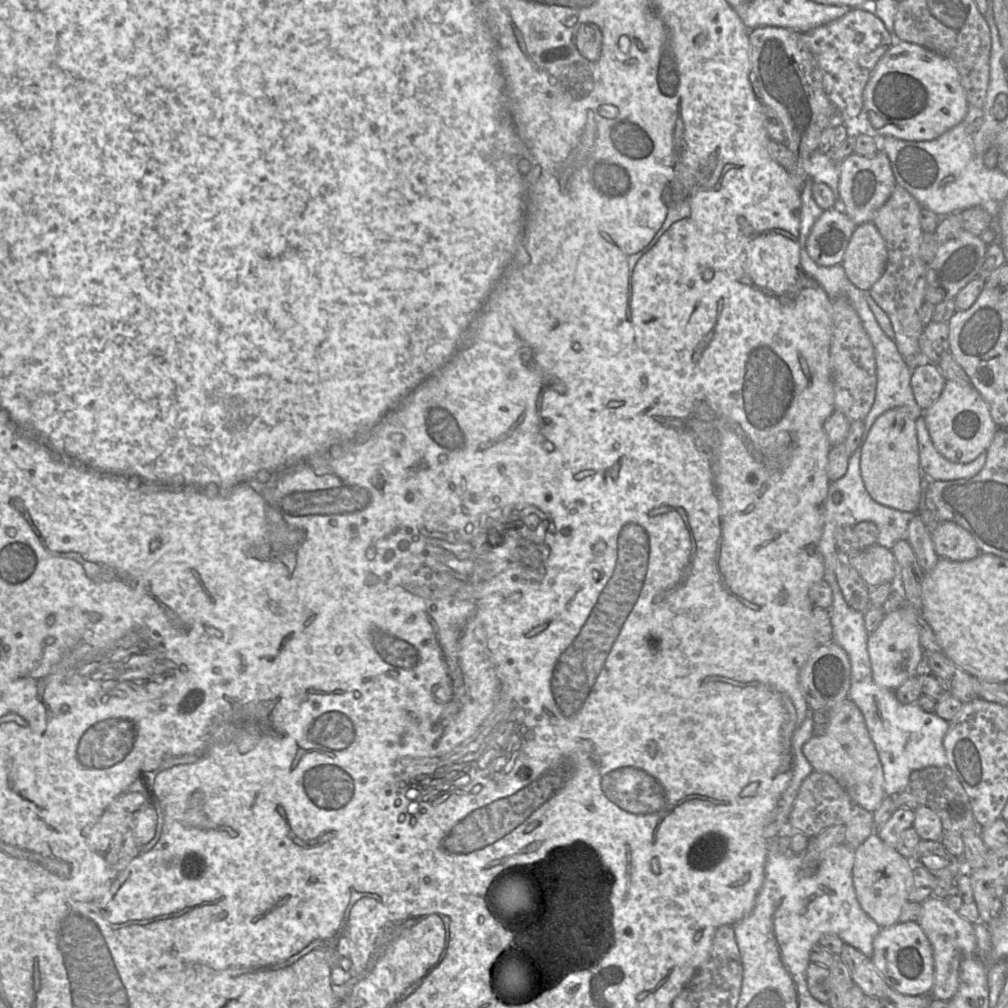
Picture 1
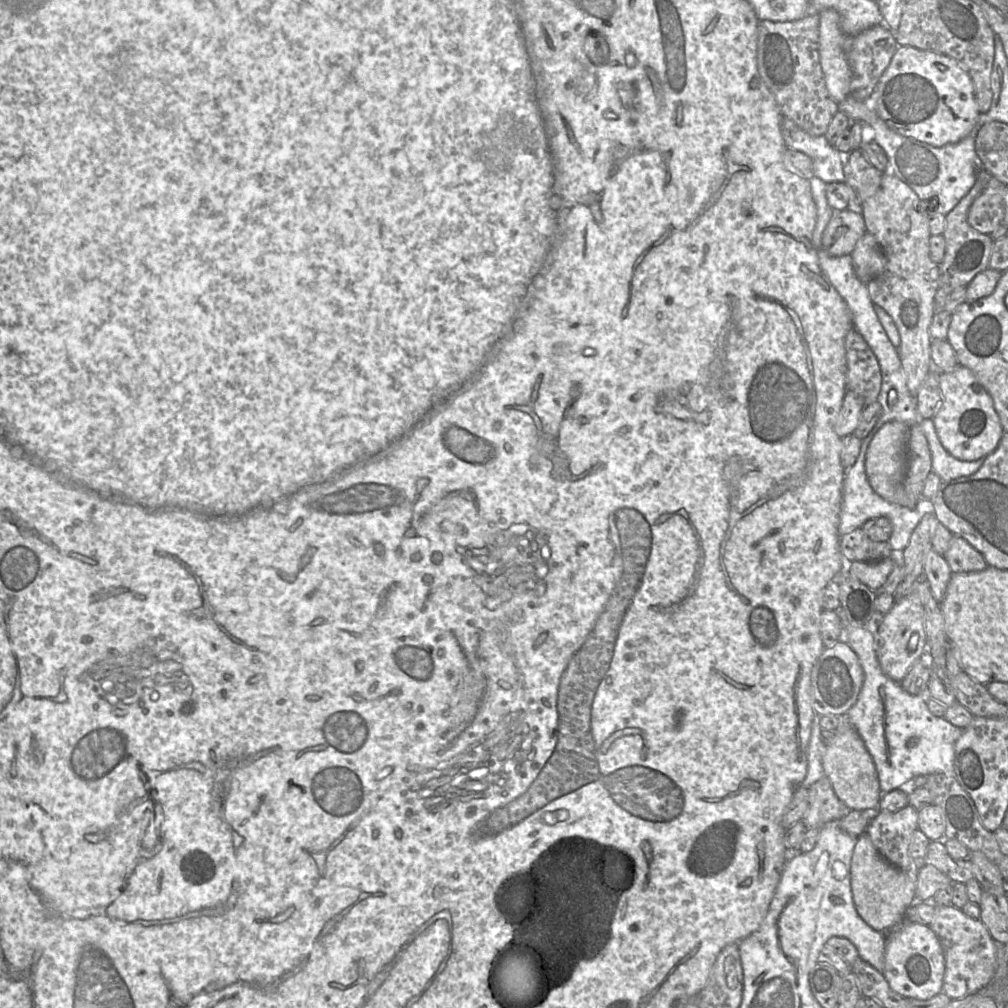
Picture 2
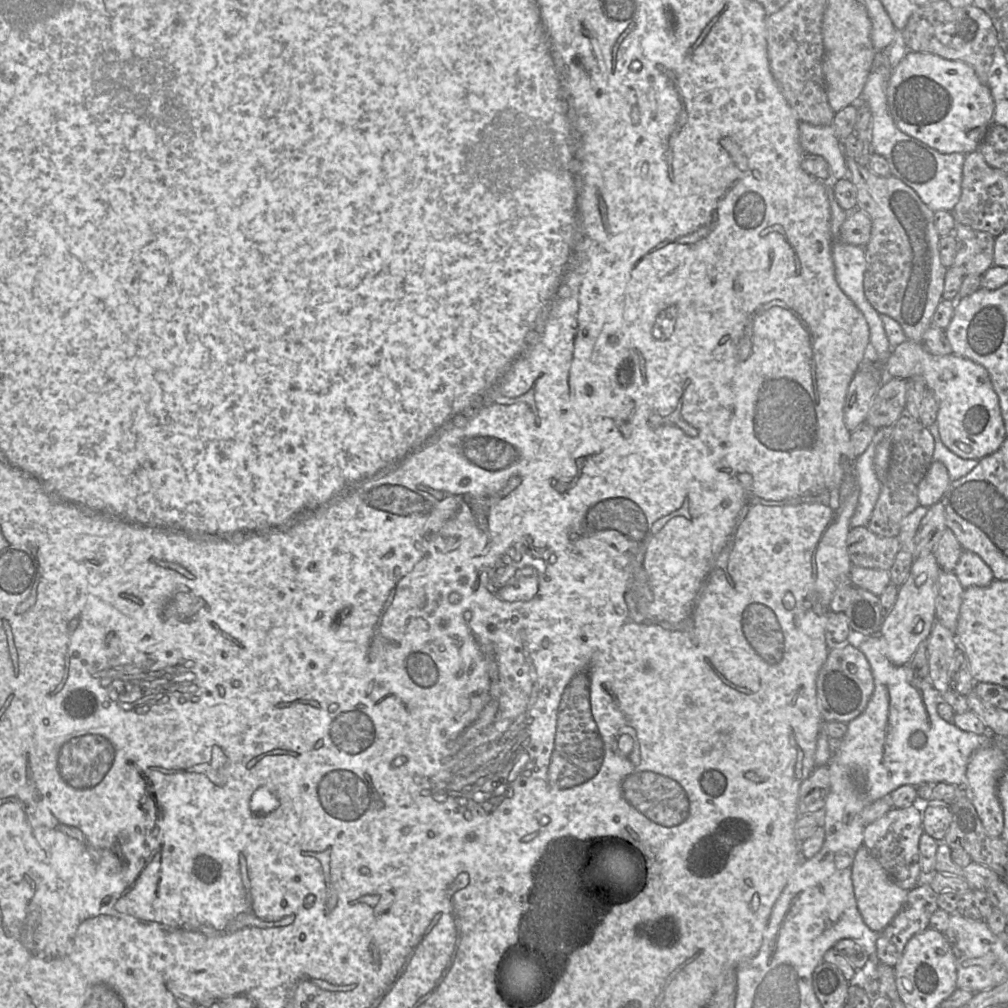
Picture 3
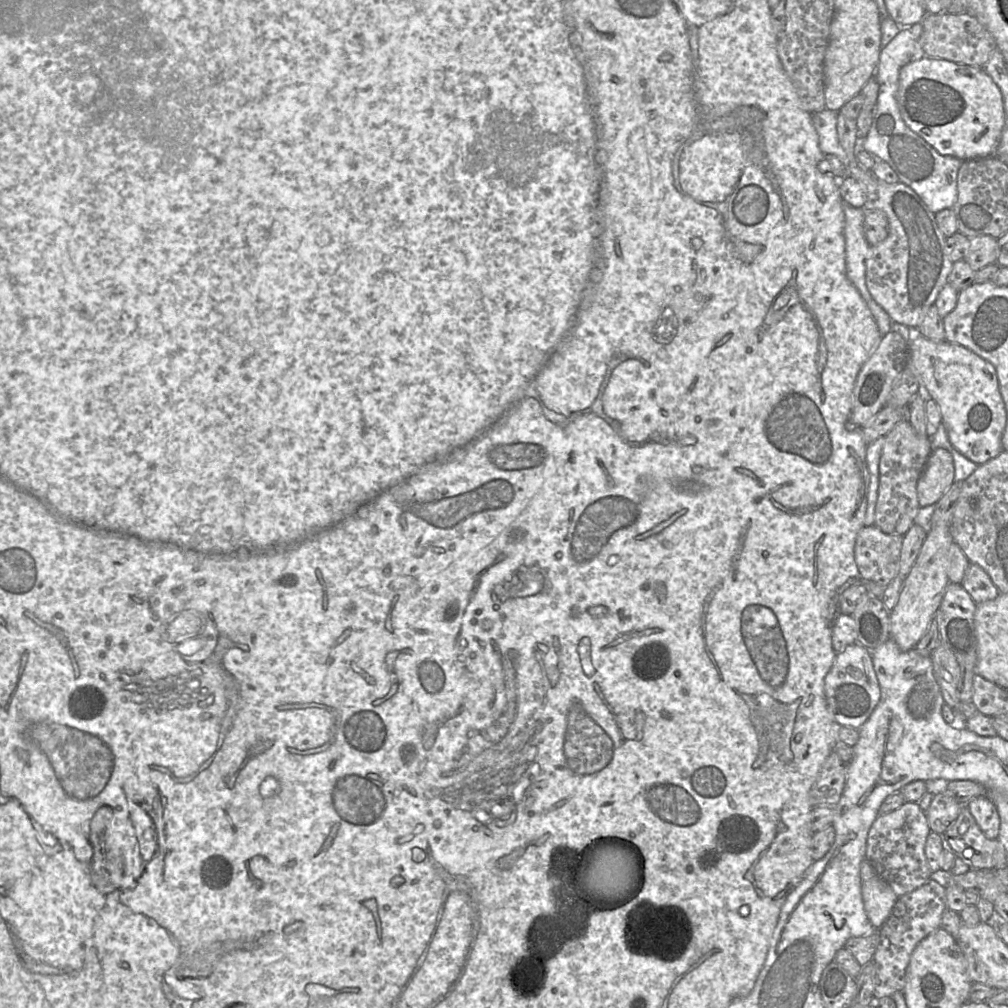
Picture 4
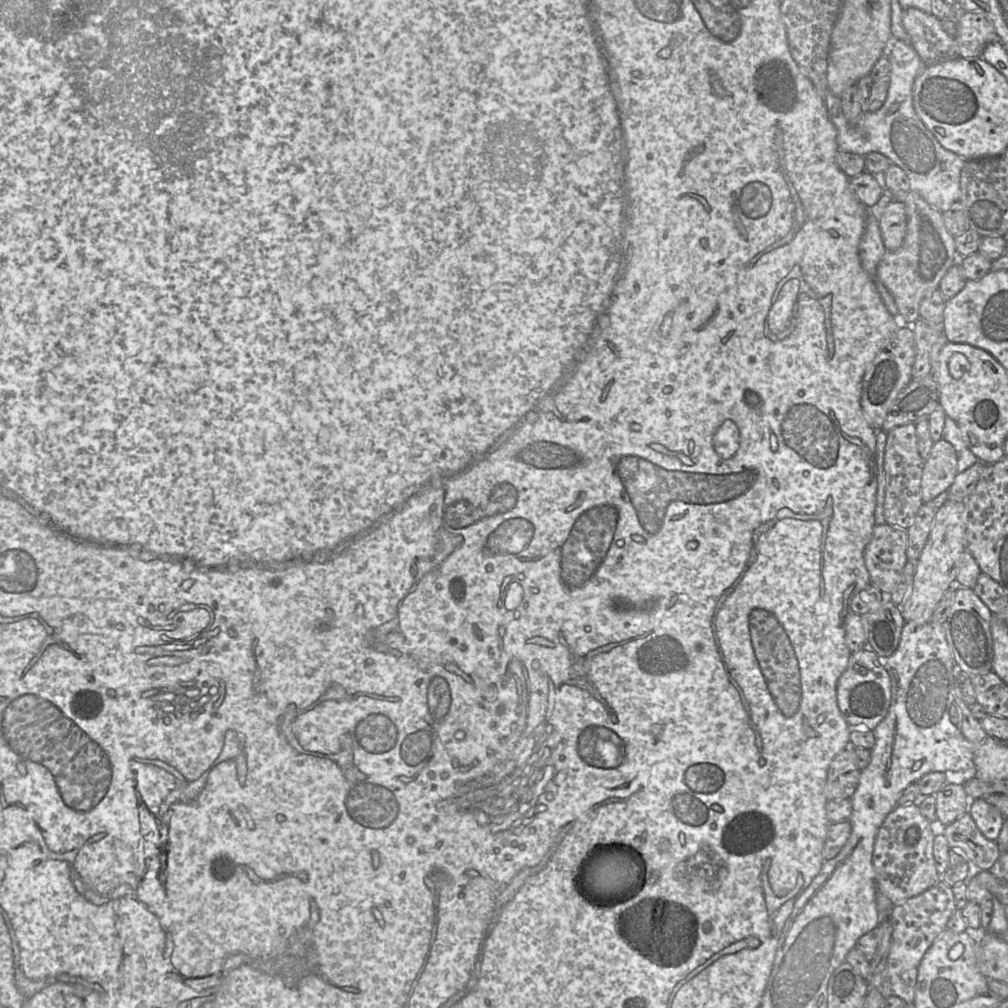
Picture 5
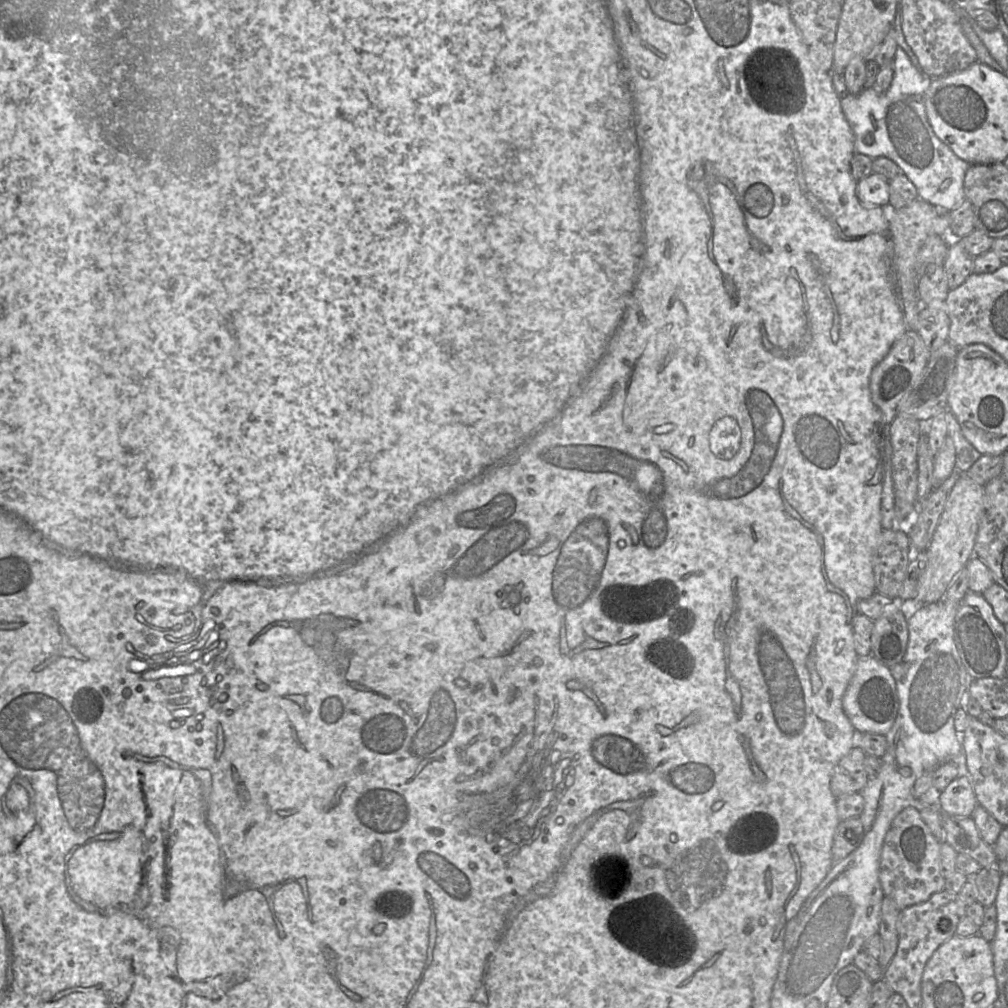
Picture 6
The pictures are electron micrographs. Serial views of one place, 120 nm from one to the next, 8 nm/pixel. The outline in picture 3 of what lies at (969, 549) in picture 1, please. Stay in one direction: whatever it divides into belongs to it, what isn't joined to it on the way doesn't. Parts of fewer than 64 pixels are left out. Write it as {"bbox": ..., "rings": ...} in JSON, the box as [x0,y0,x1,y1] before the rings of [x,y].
{"bbox":[953,550,994,589],"rings":[[[968,550],[962,551],[953,572],[963,589],[972,586],[986,587],[994,581],[993,572],[989,566],[979,555]]]}

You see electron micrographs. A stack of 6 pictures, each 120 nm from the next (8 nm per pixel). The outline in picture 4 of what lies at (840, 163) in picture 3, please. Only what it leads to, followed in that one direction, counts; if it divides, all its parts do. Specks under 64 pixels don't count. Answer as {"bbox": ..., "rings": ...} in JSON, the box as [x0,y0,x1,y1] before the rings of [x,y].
{"bbox":[811,108,848,175],"rings":[[[825,108],[820,112],[812,113],[811,119],[818,135],[820,150],[824,154],[835,155],[841,160],[847,167],[848,175],[848,157],[838,140],[838,111]]]}

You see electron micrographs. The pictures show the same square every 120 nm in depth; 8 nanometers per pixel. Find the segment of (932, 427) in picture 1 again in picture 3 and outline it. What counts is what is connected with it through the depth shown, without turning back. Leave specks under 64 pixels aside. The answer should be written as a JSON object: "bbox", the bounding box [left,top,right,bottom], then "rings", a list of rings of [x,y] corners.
{"bbox":[882,339,1006,460],"rings":[[[909,339],[891,349],[882,365],[889,377],[923,379],[938,401],[936,423],[940,439],[958,457],[980,460],[994,453],[1003,443],[1006,433],[999,399],[982,365],[955,354],[931,354],[923,343]]]}

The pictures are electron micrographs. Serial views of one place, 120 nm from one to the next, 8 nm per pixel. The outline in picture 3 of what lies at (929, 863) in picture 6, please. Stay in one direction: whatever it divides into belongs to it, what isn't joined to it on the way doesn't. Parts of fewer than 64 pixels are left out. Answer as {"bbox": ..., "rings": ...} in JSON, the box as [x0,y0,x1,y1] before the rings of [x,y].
{"bbox":[863,803,927,891],"rings":[[[915,803],[905,808],[891,808],[884,816],[865,826],[863,844],[894,883],[909,891],[919,883],[927,883],[924,882],[919,857],[919,840],[923,833],[922,807]]]}

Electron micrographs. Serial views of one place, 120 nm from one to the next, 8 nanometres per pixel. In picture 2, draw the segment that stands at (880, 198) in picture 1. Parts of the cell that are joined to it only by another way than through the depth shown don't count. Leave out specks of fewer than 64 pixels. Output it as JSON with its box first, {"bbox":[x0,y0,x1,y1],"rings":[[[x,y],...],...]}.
{"bbox":[843,148,883,202],"rings":[[[860,148],[843,155],[846,160],[845,183],[855,191],[859,200],[863,202],[876,193],[883,173],[871,165]]]}

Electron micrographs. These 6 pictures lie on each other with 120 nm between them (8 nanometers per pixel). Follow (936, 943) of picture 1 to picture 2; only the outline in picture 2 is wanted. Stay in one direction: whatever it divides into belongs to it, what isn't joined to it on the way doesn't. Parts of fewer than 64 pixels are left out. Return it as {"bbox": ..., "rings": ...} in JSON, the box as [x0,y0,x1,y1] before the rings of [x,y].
{"bbox":[929,905,997,1000],"rings":[[[935,905],[934,918],[929,927],[942,946],[945,974],[942,992],[951,1000],[976,993],[989,985],[997,970],[997,947],[988,929],[980,919],[973,919],[953,905]]]}

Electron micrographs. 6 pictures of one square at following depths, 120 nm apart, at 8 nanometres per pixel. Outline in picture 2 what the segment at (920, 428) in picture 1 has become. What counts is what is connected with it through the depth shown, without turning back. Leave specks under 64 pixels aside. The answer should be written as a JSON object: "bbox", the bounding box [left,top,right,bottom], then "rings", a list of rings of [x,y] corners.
{"bbox":[918,418,984,481],"rings":[[[931,418],[921,419],[918,425],[926,437],[931,453],[931,471],[937,474],[942,481],[971,475],[983,464],[984,458],[962,461],[950,455],[941,445]]]}

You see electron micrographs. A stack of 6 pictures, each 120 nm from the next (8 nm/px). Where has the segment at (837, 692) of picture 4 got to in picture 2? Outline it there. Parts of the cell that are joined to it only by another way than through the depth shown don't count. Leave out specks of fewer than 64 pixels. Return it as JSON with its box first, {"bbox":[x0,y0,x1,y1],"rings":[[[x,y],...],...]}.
{"bbox":[811,642,864,716],"rings":[[[838,642],[831,648],[824,648],[815,661],[811,673],[811,704],[819,716],[844,716],[852,708],[861,692],[864,673],[856,653],[848,643]]]}

